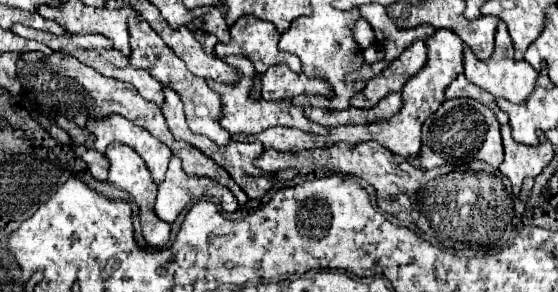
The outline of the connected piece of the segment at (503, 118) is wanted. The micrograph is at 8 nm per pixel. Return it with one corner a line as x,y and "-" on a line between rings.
460,74
460,76
448,86
446,96
448,96
448,98
462,98
462,96
466,96
466,98
474,98
474,100
482,102
484,106
488,106
488,108
496,114
496,118
498,118
500,124
508,124
508,116
496,106
494,96
488,94
488,92
484,92
482,88
476,88
476,84
470,84
470,82
466,80
464,74

